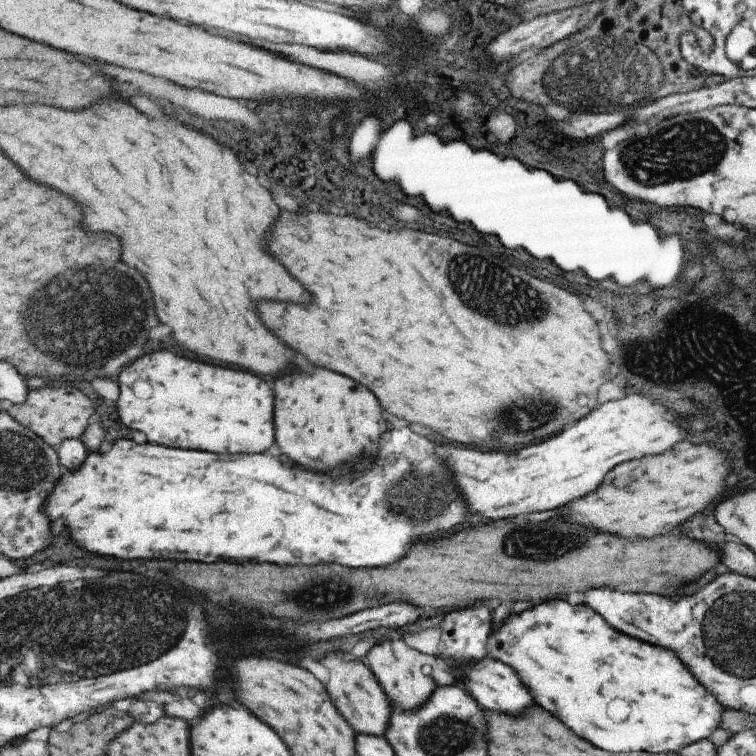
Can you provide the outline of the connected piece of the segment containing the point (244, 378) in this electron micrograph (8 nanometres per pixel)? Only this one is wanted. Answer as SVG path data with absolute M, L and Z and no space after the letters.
M157 350L137 358L117 374L119 398L115 402L123 426L145 434L147 442L207 450L213 454L241 454L241 452L263 452L273 444L273 392L271 388L249 372L233 372L219 366L187 360L165 350Z

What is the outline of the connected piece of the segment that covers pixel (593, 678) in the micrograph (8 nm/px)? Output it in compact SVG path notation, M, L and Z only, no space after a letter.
M546 600L532 604L525 612L507 618L497 632L489 634L487 646L489 646L489 652L493 658L509 664L517 672L519 680L525 686L529 686L529 692L533 694L535 702L543 710L561 718L561 722L571 732L575 732L577 736L581 736L583 740L587 740L589 744L593 744L601 750L613 750L613 752L637 752L637 750L641 750L641 752L677 752L679 748L683 748L691 742L697 742L701 738L706 739L721 722L723 706L717 702L717 698L713 694L709 694L705 688L701 688L701 684L695 680L695 676L685 668L685 664L681 664L681 660L673 652L669 652L667 648L659 648L659 646L653 646L653 644L647 644L647 642L641 642L637 638L631 638L631 636L617 632L605 620L601 620L601 616L597 612L593 612L591 608L587 608L581 603L571 606L564 600Z

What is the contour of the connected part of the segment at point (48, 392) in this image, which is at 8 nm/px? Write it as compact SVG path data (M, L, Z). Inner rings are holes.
M72 386L29 387L25 400L17 404L5 404L4 411L55 449L63 440L78 439L83 434L89 425L89 416L93 414L93 406L87 396Z

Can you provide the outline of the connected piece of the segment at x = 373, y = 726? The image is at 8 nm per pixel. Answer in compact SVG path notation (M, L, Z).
M331 654L323 658L321 664L329 670L329 680L325 686L327 696L337 708L337 712L349 722L349 726L357 734L383 736L385 728L389 726L389 702L381 692L377 680L373 678L373 674L359 662L343 662L339 654Z

